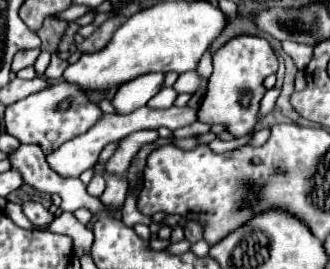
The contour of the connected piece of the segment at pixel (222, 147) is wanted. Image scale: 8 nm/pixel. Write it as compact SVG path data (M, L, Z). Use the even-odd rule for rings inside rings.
M251 135L235 138L230 141L219 141L219 139L215 139L215 141L211 141L211 143L209 143L209 147L211 147L215 153L225 153L247 144L249 139L251 139Z

